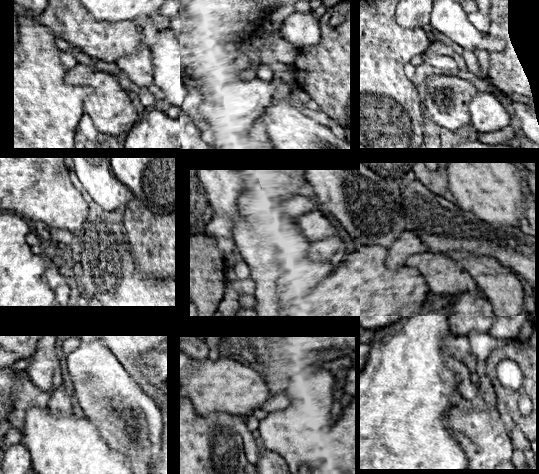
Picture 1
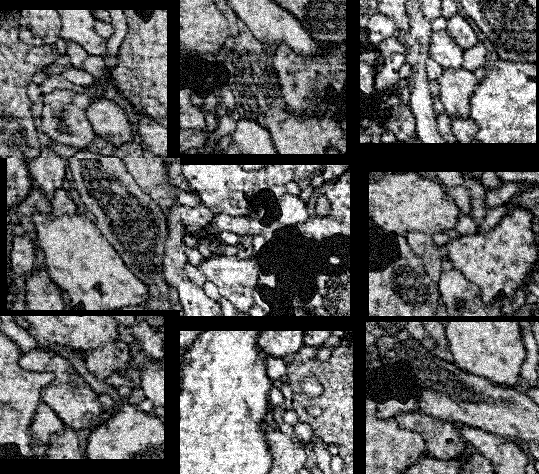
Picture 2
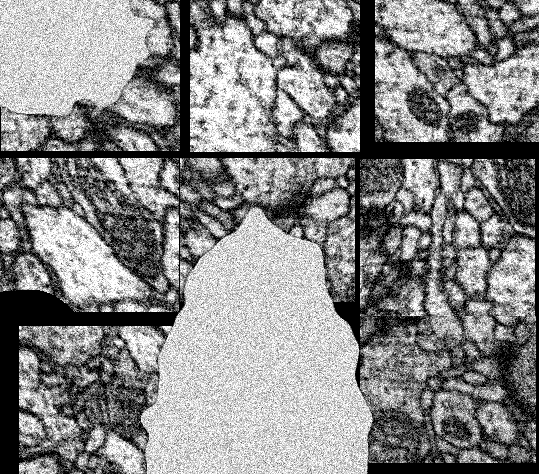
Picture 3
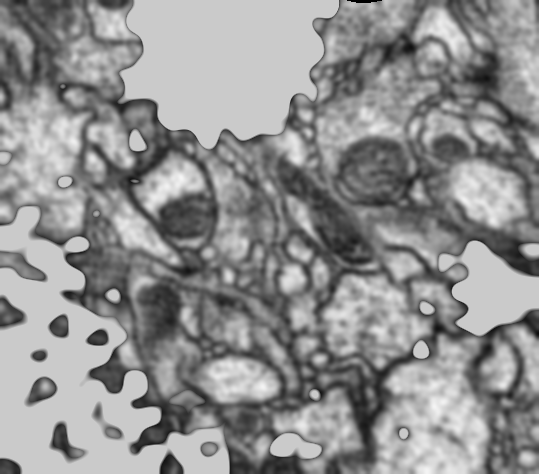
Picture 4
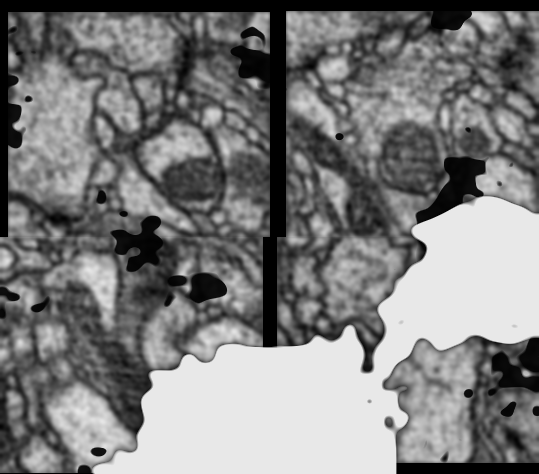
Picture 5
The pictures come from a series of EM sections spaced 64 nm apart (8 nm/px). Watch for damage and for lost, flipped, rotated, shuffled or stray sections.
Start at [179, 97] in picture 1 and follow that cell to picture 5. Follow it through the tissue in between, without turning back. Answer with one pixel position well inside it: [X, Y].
[213, 116]

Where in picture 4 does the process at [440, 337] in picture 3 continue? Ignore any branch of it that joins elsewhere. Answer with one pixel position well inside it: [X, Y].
[432, 58]

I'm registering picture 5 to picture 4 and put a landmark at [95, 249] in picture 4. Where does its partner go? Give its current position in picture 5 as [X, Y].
[94, 216]

